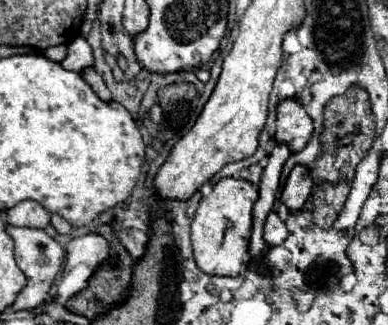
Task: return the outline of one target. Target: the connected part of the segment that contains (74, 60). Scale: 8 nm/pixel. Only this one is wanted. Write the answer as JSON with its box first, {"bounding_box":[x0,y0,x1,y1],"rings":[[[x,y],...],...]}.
{"bounding_box":[61,37,93,71],"rings":[[[79,37],[79,41],[73,41],[69,45],[69,55],[65,61],[61,61],[61,67],[67,71],[81,71],[93,63],[93,51],[89,43]]]}

